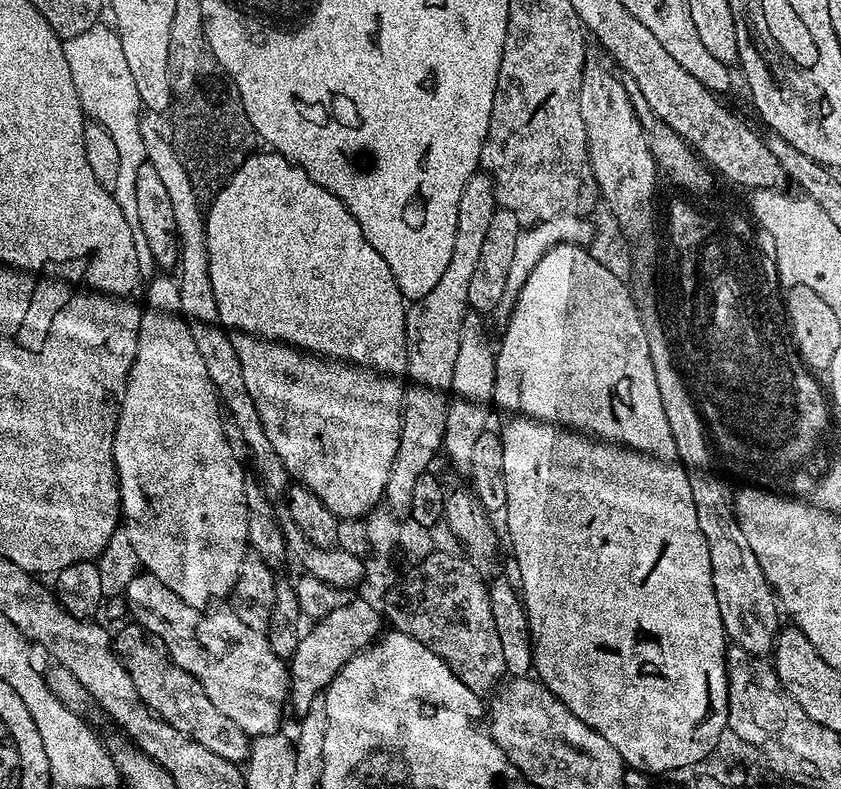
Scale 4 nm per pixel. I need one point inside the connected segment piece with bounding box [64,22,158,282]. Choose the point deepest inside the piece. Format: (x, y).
(106, 90)

